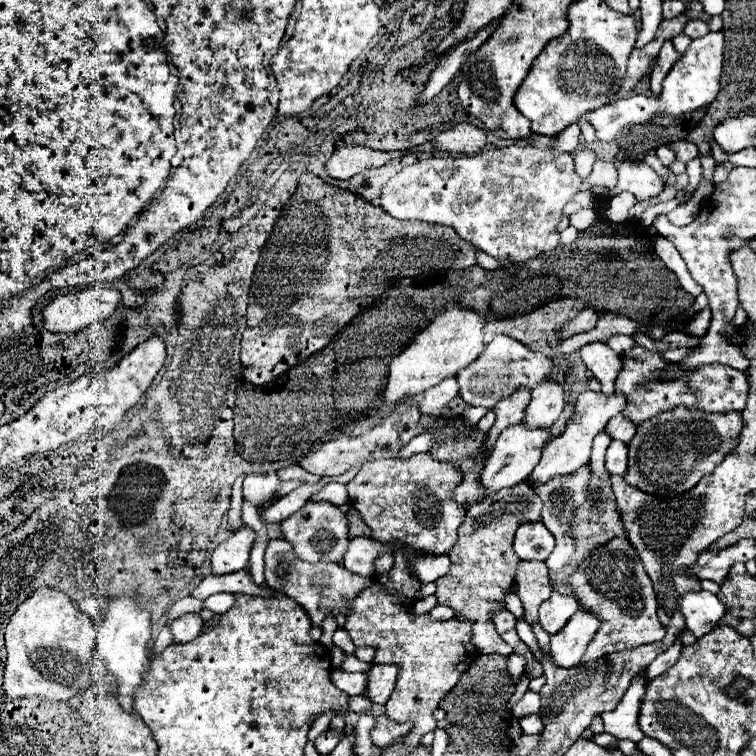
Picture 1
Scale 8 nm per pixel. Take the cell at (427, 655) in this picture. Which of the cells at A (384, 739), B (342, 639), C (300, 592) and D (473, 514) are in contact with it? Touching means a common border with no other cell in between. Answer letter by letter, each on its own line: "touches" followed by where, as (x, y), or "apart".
A: touches (395, 721)
B: touches (349, 636)
C: touches (357, 596)
D: touches (470, 632)

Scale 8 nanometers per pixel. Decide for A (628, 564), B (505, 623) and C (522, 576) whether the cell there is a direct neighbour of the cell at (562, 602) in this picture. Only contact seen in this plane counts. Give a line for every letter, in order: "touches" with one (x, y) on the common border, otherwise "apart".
A: touches (576, 599)
B: apart
C: touches (541, 604)

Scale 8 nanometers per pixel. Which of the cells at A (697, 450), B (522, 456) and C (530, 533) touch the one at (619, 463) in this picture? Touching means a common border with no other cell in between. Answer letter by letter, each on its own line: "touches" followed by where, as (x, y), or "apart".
A: touches (627, 460)
B: apart
C: apart

